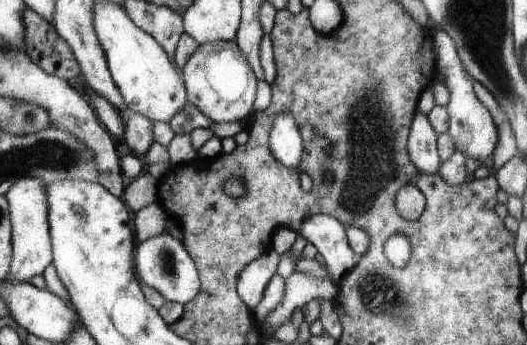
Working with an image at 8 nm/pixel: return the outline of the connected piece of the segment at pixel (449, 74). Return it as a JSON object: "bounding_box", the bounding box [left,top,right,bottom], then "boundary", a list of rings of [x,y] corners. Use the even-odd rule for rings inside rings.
{"bounding_box":[433,30,498,162],"boundary":[[[443,30],[435,32],[433,36],[434,50],[437,55],[437,74],[450,89],[450,98],[446,105],[449,114],[449,129],[447,132],[453,138],[457,152],[465,154],[467,159],[471,158],[483,162],[494,155],[494,149],[498,143],[498,129],[493,122],[491,113],[477,98],[473,90],[474,80],[468,78],[467,75],[463,75],[464,64],[459,59],[454,40]]]}

